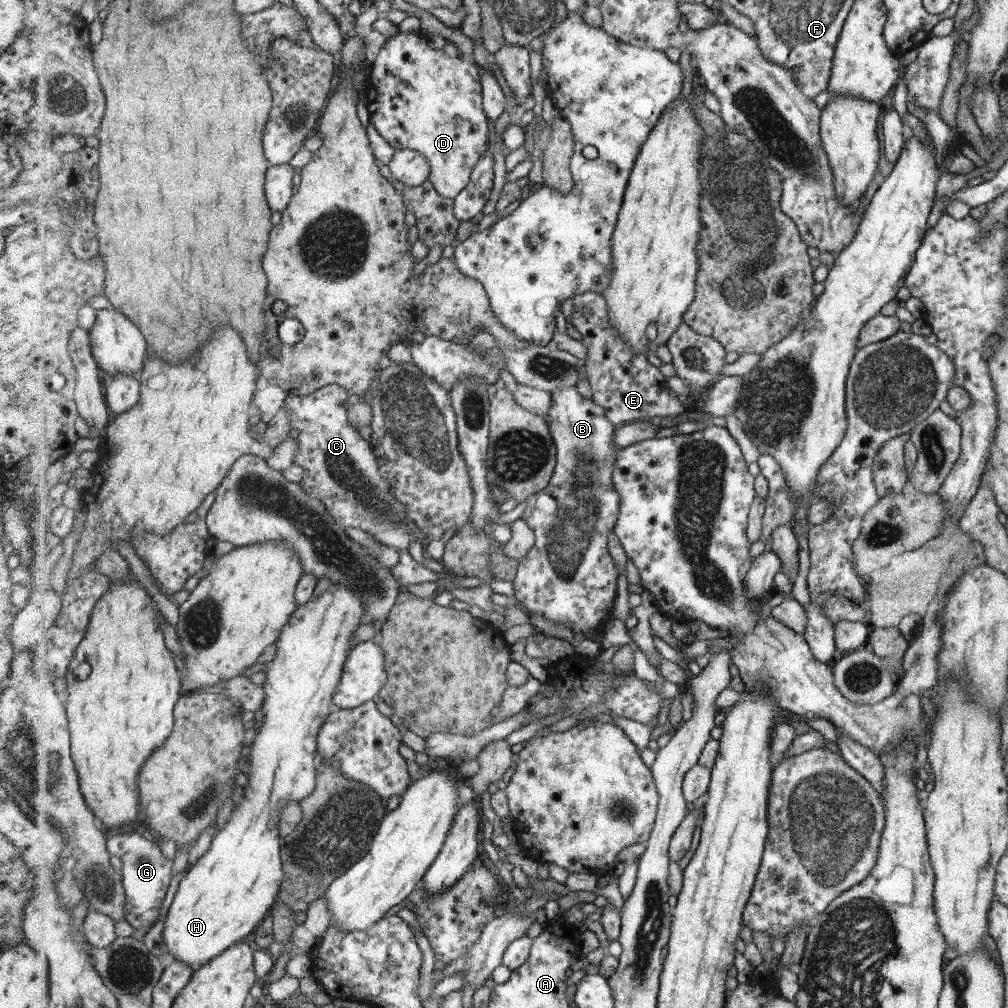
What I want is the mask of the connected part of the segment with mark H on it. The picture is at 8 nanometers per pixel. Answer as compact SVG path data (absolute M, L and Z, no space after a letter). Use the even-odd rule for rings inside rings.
M337 584L328 588L321 596L311 598L307 604L297 606L277 645L277 658L272 661L267 673L264 720L250 746L248 757L248 782L243 800L213 838L209 852L182 878L175 900L168 912L165 924L165 944L174 958L187 962L197 970L216 959L228 948L243 942L255 928L272 913L275 898L279 897L278 886L285 878L281 860L280 822L281 812L292 802L302 803L309 798L318 785L320 756L320 732L335 708L333 698L345 672L345 662L355 645L351 644L353 633L365 623L365 604L353 588Z

